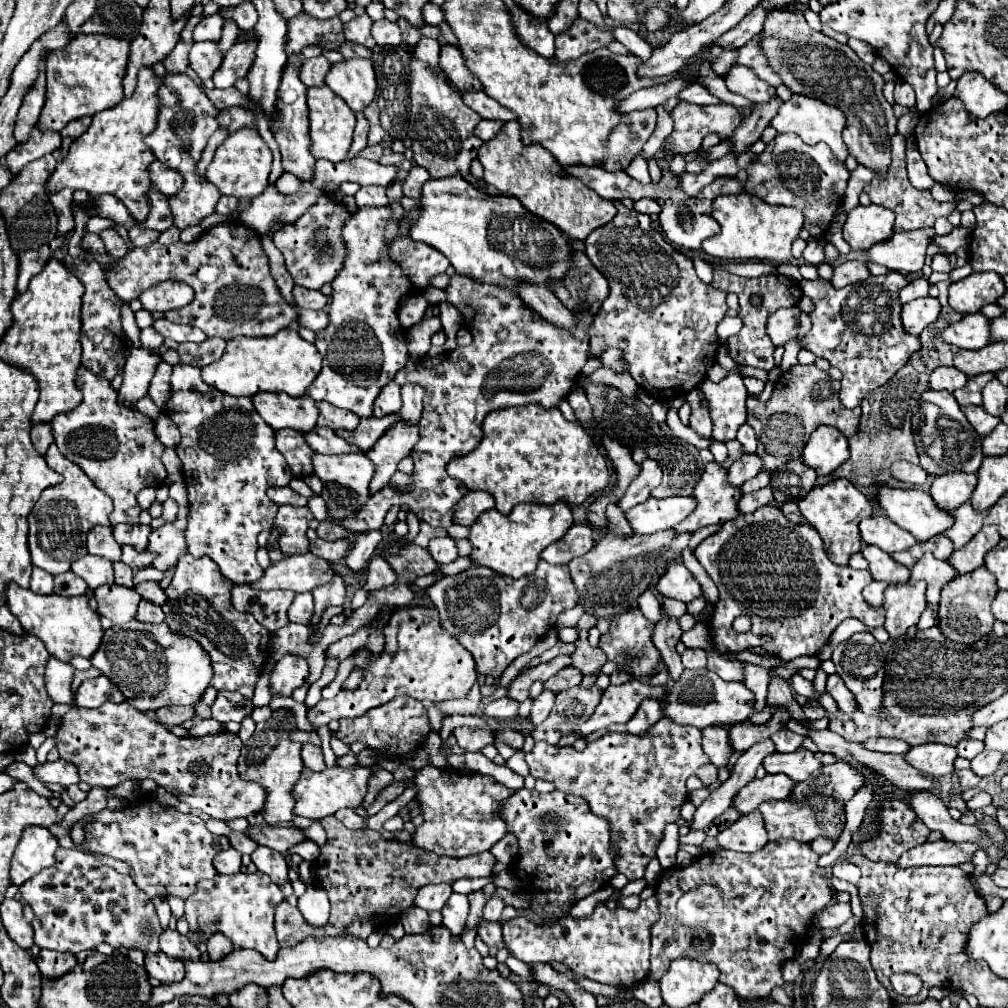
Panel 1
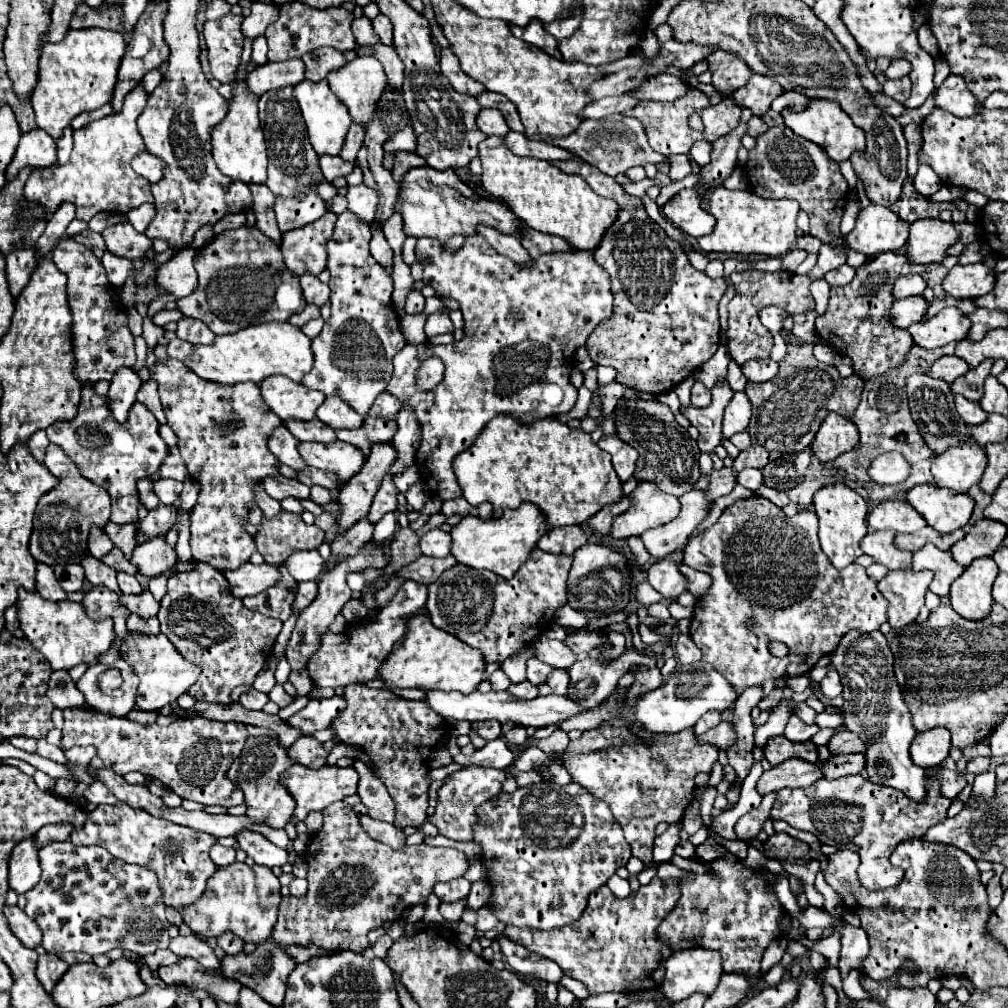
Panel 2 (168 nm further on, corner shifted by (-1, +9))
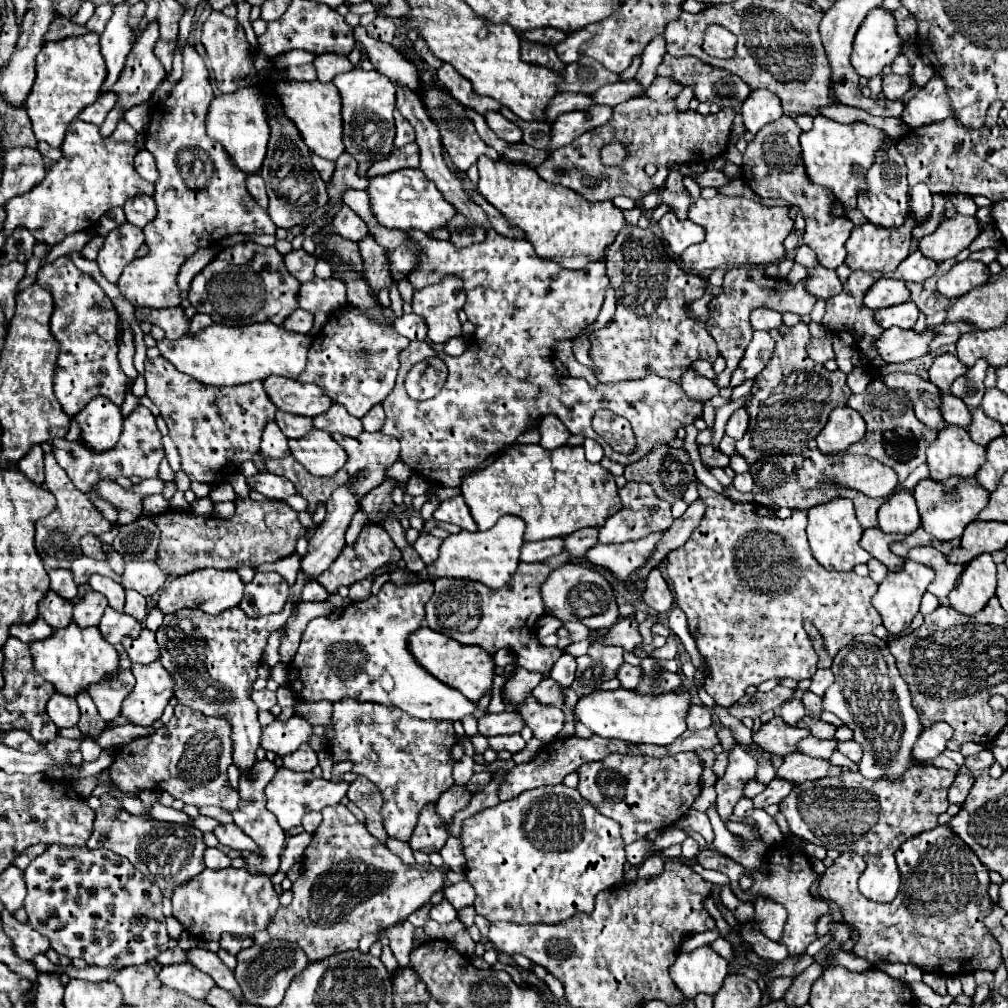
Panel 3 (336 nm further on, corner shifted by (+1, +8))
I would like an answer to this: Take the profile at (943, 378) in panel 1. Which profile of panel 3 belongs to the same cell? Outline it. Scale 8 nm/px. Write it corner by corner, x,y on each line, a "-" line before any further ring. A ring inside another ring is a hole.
940,354
934,358
934,364
930,366
928,374
930,374
928,380
932,384
936,384
942,392
948,392
952,382
958,376
966,374
966,366
954,354

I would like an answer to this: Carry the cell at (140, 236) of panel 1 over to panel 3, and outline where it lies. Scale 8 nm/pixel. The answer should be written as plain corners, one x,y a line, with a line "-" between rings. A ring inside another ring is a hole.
136,196
132,200
128,200
124,204
124,214
126,214
126,220
138,228
144,228
148,222
154,220
156,216
156,204
154,204
154,198
152,196

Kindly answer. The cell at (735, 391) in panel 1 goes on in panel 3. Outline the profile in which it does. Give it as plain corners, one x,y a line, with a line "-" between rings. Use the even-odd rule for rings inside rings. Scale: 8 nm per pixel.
740,408
738,412
734,412
734,414
730,416
730,420
728,420
728,424
726,424
726,434
732,436
734,440
740,440
740,438
746,434
746,430
748,430
748,420
750,420
748,410

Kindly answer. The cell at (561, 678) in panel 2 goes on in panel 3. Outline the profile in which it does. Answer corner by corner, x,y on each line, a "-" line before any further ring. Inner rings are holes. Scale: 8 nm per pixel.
562,652
562,656
556,660
556,664
552,666
550,678
554,678
560,686
570,686
574,680
574,672
576,672
576,658
568,652

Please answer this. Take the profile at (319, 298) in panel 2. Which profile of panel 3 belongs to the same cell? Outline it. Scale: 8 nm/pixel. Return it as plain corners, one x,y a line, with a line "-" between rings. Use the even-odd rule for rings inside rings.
314,278
310,282
304,282
298,292
298,306
302,310
308,310
310,314
326,312
332,314
340,310
346,304
344,284
338,278

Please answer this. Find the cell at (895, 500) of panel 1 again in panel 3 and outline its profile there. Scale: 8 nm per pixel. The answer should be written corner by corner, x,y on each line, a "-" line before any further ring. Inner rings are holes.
924,478
914,488
914,498
918,502
918,510
922,516
922,528
934,538
946,542
960,538
964,528
978,520
980,510
986,508
990,492
984,490
976,478
946,478
944,482
936,482
932,478

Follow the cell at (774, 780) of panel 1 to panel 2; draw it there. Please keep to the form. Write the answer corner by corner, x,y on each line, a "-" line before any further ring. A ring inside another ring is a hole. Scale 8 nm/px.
790,759
778,767
772,767
770,771
764,771
758,779
756,791
760,795
766,795
770,791
780,791
782,787
810,787
820,777
822,773
818,773
818,765
802,759

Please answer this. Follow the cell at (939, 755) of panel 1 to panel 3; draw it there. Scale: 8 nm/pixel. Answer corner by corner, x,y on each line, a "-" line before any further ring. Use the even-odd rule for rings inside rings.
938,722
930,728
924,728
920,738
916,740
912,756
916,760
932,760
946,750
946,742
950,738
952,738
952,728
944,722

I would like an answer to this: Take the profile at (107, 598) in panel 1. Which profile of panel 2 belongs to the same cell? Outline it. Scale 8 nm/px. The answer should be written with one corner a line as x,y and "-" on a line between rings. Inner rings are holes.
98,585
98,587
92,587
82,605
86,607
88,615
94,617
94,619
102,619
102,617
128,617
128,609
120,603
120,593
116,591
110,591
108,587
104,585

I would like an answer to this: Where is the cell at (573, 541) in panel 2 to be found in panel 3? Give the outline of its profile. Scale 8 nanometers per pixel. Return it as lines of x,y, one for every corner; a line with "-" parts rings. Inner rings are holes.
548,540
548,542
524,542
520,560
522,562
542,562
550,556
556,556
564,550
562,540

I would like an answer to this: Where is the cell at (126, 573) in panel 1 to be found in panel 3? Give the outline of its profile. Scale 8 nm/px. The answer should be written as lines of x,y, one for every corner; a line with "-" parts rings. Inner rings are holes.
126,590
124,612
130,614
132,618
136,618
140,624
144,624
146,616
148,616
148,602
146,602
146,598
136,594
136,592
132,592
132,590

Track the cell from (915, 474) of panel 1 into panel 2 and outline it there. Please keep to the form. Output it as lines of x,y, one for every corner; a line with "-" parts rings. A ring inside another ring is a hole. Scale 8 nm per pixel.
890,451
876,457
868,473
870,473
870,479
880,485
896,485
896,483
906,481
906,477
910,475
910,469
912,465
902,457
902,453

